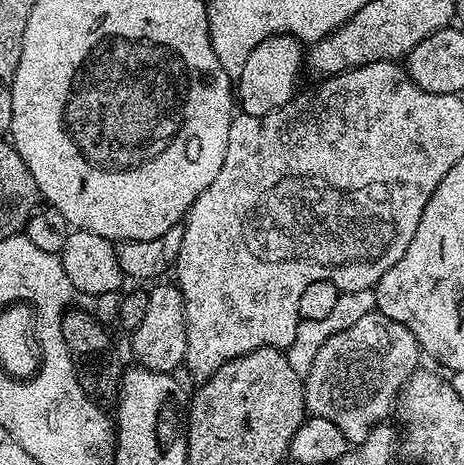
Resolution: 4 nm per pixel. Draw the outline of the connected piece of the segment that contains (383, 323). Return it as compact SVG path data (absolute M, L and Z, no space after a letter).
M378 310L365 314L345 330L333 334L317 352L303 381L307 411L317 418L329 418L352 445L369 438L374 427L392 415L399 391L420 367L417 338L401 322L385 318Z

